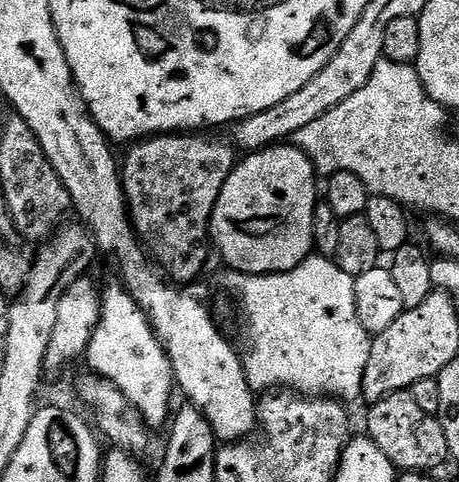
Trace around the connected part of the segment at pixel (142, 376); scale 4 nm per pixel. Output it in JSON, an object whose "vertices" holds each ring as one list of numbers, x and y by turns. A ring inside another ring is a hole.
{"vertices":[[104,285,101,290,99,323,87,345,86,369,115,385,148,427,154,428,163,421,164,425,172,409,171,390,173,394,173,379,167,351,155,334,155,329,151,327,147,314,133,300,131,293,124,290,122,285,114,285]]}

